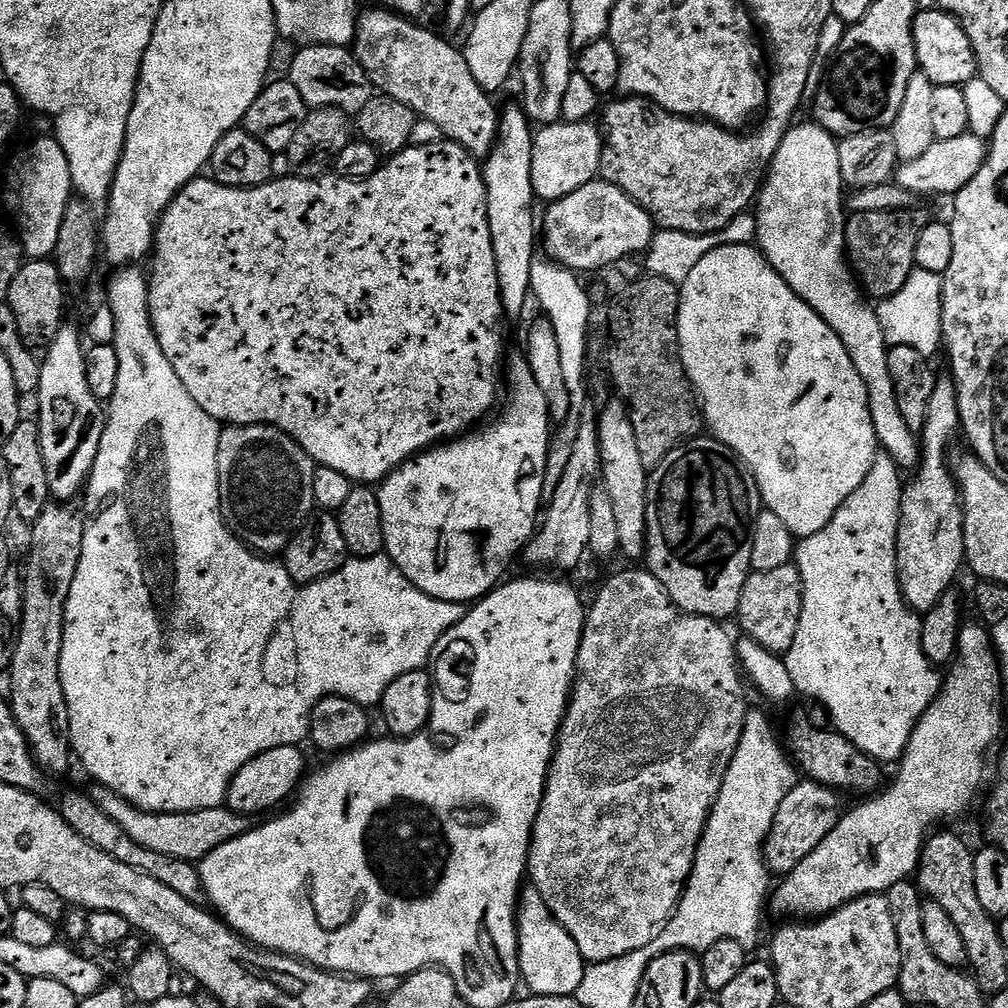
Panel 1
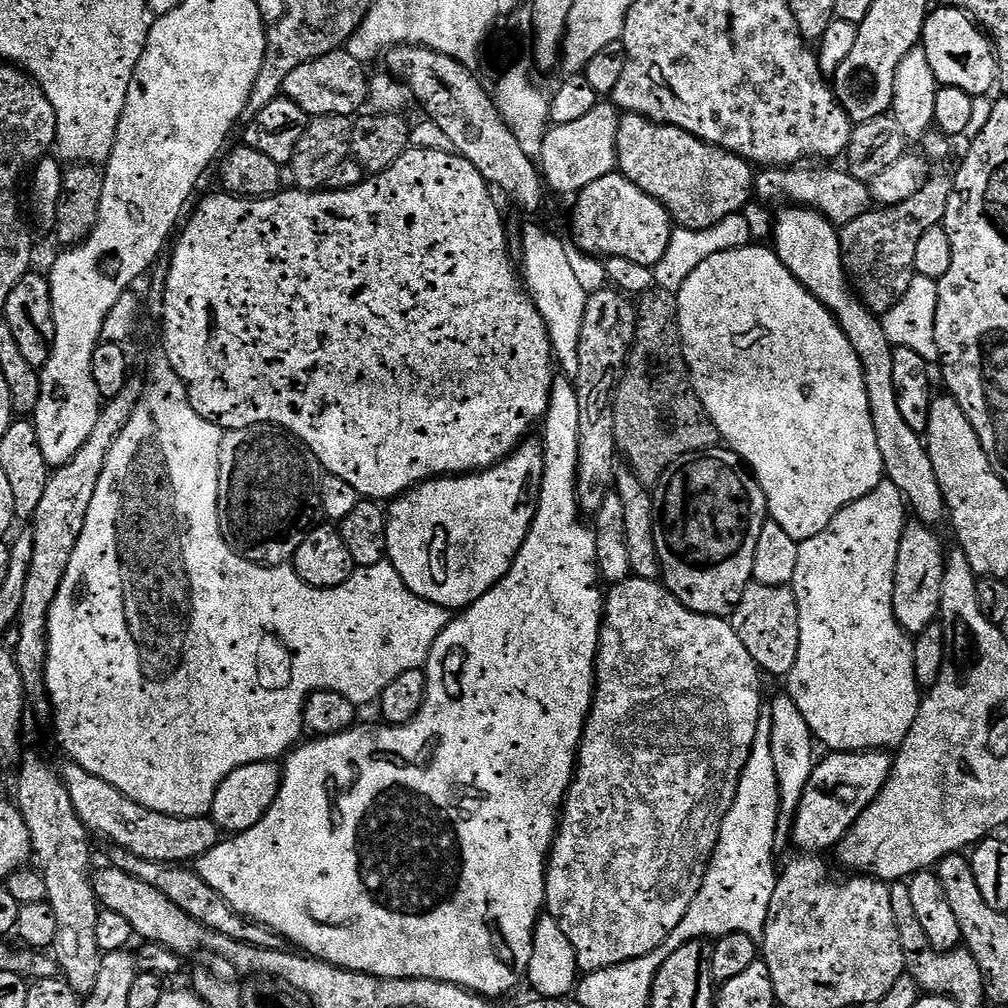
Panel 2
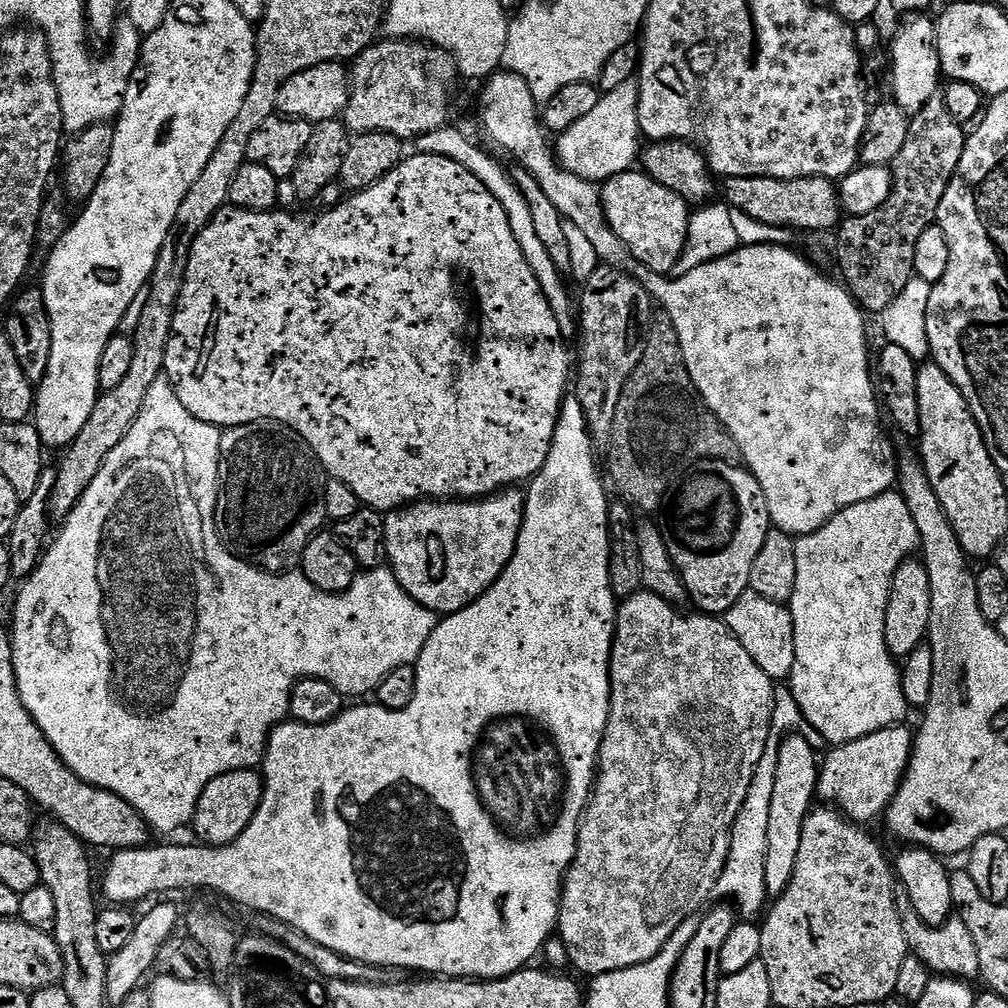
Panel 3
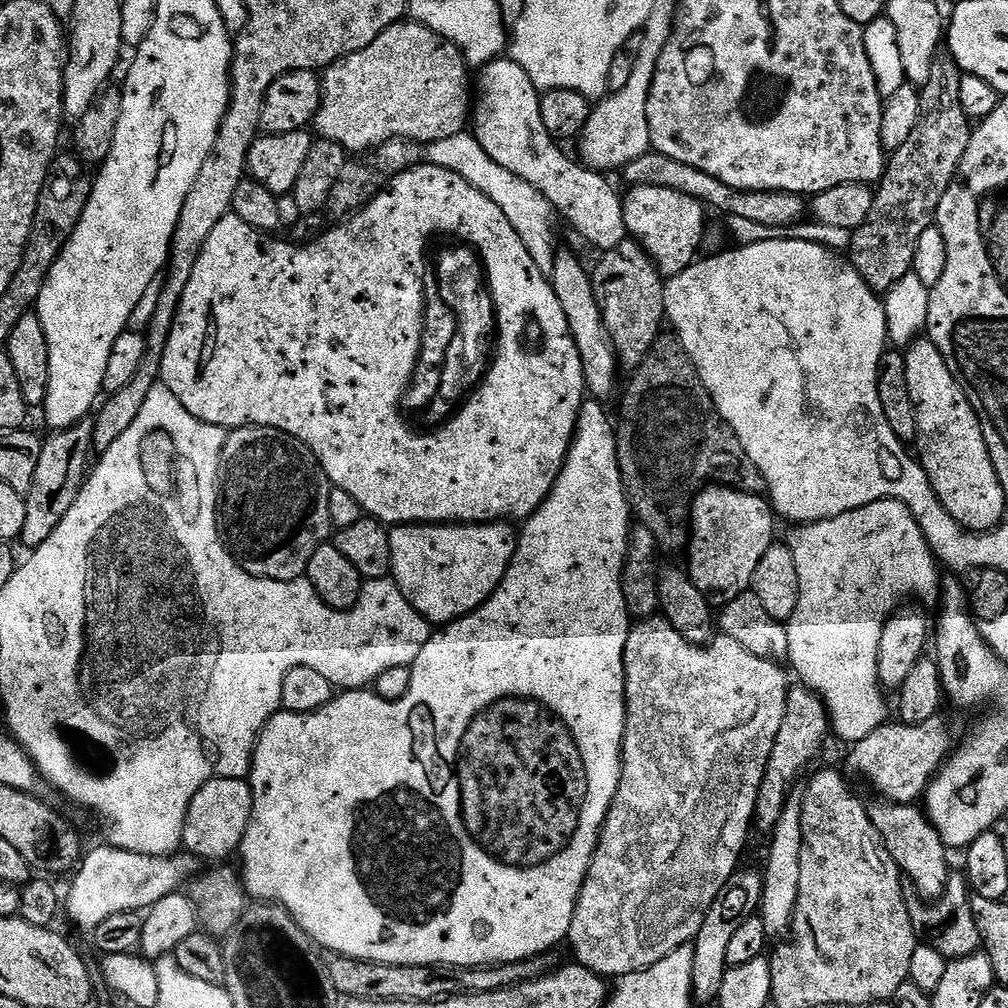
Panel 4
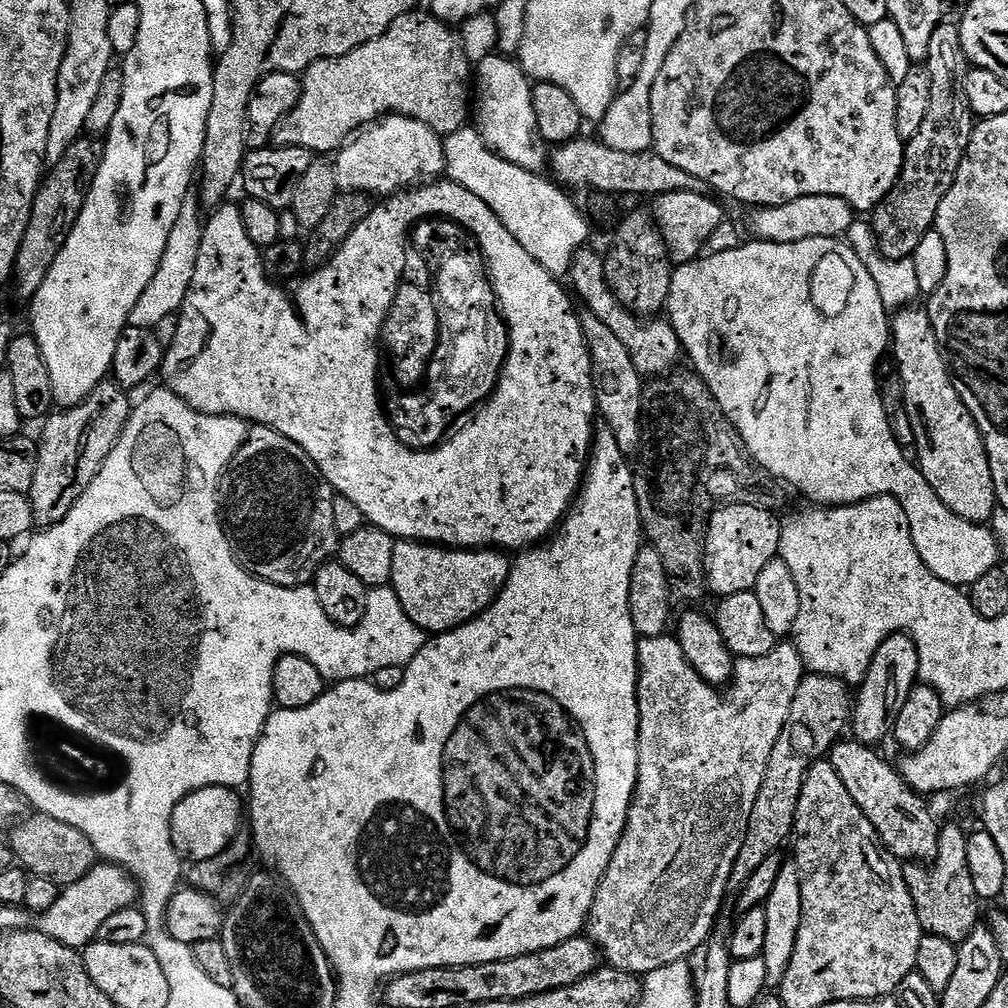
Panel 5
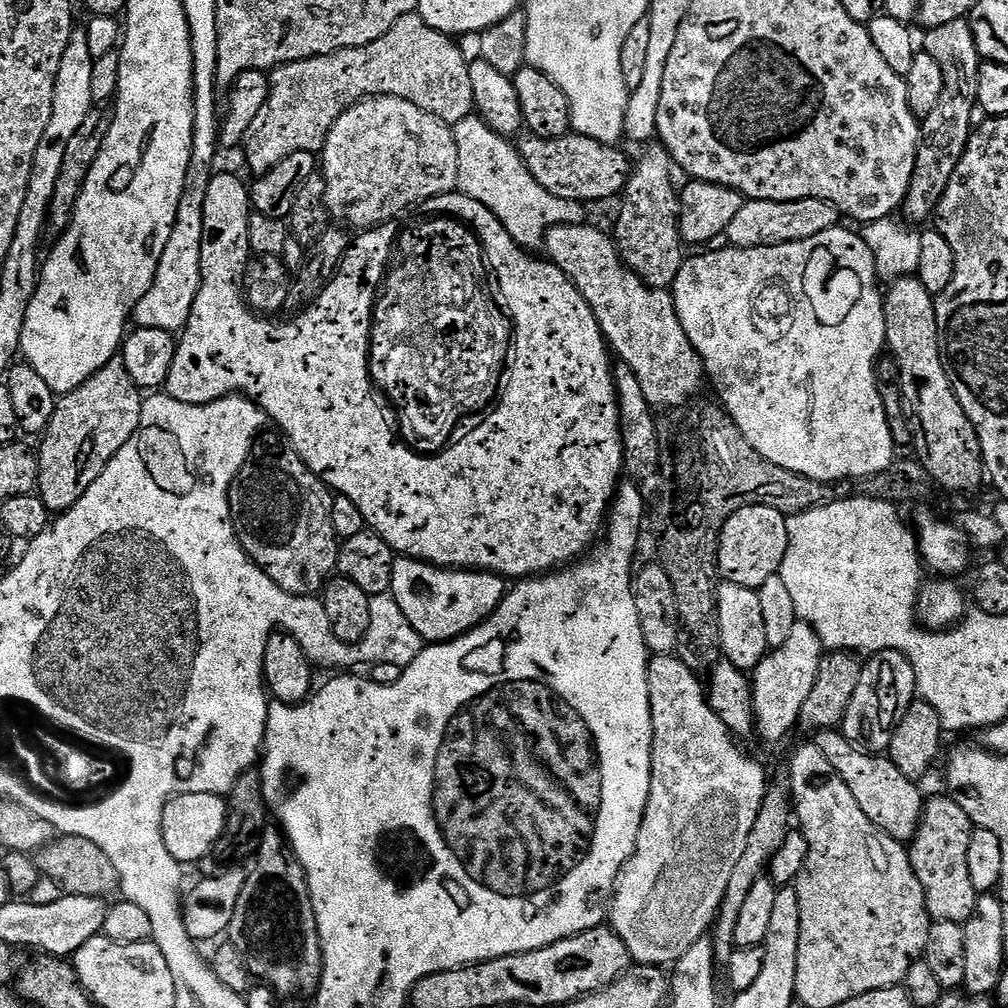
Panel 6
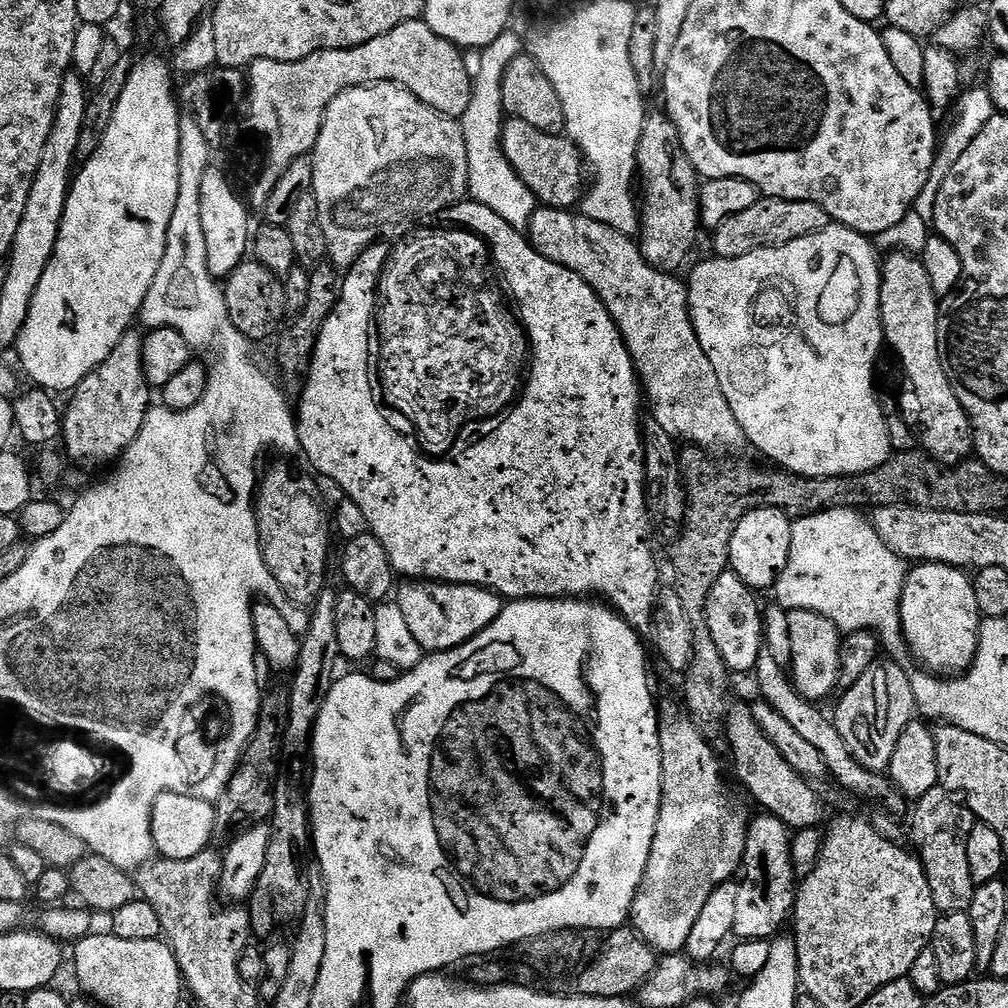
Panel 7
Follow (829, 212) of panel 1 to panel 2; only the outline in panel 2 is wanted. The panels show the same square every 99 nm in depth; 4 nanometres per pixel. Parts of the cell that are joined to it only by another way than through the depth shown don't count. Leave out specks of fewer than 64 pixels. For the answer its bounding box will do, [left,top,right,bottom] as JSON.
[772,206,945,526]

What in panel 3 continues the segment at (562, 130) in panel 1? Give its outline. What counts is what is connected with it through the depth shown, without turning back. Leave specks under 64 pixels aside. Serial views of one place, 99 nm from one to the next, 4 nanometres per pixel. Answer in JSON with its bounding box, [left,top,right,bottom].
[554,79,642,182]

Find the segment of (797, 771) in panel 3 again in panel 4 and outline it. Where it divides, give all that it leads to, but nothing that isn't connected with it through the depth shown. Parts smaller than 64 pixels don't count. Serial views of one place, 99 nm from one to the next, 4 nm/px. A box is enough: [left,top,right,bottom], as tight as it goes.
[759,790,803,942]

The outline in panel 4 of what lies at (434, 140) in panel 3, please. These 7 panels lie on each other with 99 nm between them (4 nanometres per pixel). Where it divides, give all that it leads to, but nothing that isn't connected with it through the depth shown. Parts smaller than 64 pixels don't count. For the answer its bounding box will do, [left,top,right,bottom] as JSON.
[426,130,558,274]

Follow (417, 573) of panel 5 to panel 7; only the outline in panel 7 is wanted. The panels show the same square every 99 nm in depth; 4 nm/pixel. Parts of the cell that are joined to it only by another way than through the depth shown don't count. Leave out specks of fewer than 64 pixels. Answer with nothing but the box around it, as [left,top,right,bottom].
[394,580,505,654]

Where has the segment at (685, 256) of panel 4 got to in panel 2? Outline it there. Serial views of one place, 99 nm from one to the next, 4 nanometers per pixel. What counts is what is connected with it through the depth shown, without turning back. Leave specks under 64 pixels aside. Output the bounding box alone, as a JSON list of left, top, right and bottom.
[571,170,674,269]

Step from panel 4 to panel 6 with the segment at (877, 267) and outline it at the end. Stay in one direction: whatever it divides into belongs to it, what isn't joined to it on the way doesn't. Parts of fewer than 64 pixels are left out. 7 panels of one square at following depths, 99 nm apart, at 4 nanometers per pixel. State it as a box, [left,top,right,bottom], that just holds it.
[902,19,982,221]

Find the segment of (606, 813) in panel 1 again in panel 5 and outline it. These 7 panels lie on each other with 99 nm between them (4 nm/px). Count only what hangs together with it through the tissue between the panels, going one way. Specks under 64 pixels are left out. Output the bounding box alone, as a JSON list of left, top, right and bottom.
[586,635,806,977]

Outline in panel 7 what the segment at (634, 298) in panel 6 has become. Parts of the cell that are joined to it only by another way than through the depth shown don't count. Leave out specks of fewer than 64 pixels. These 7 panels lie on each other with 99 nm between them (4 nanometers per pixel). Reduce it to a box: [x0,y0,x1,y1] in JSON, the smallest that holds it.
[526,207,746,454]

